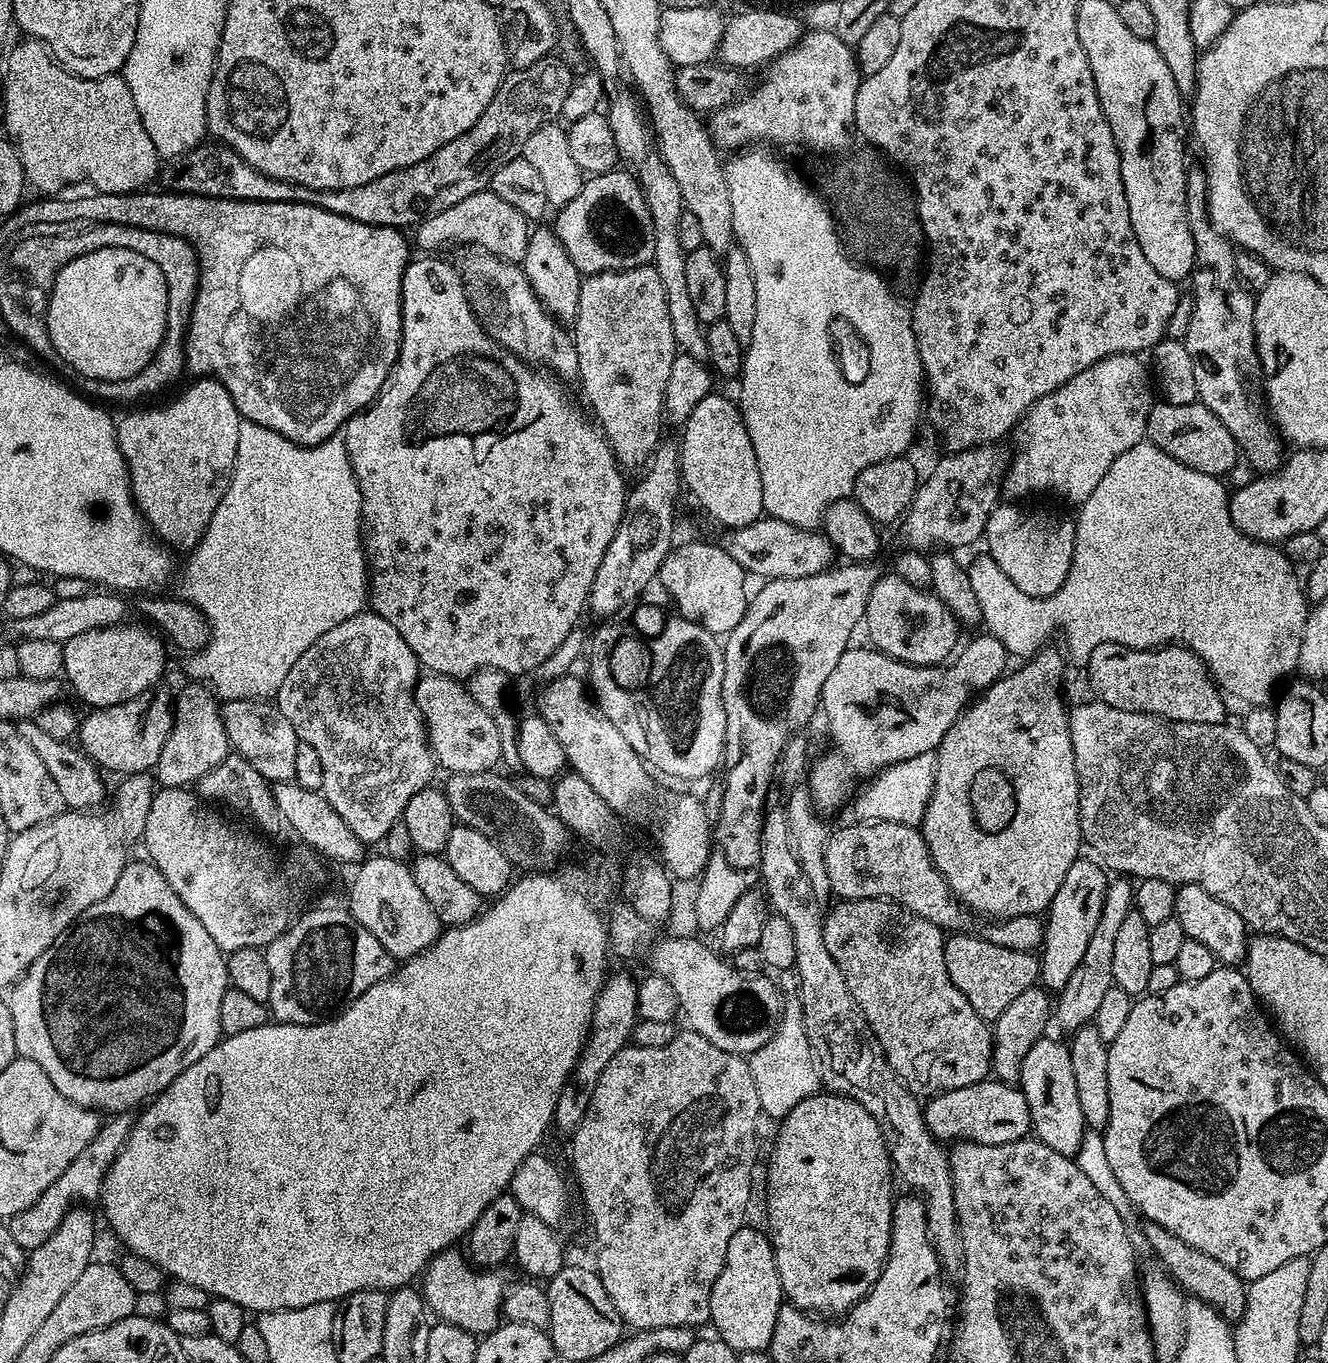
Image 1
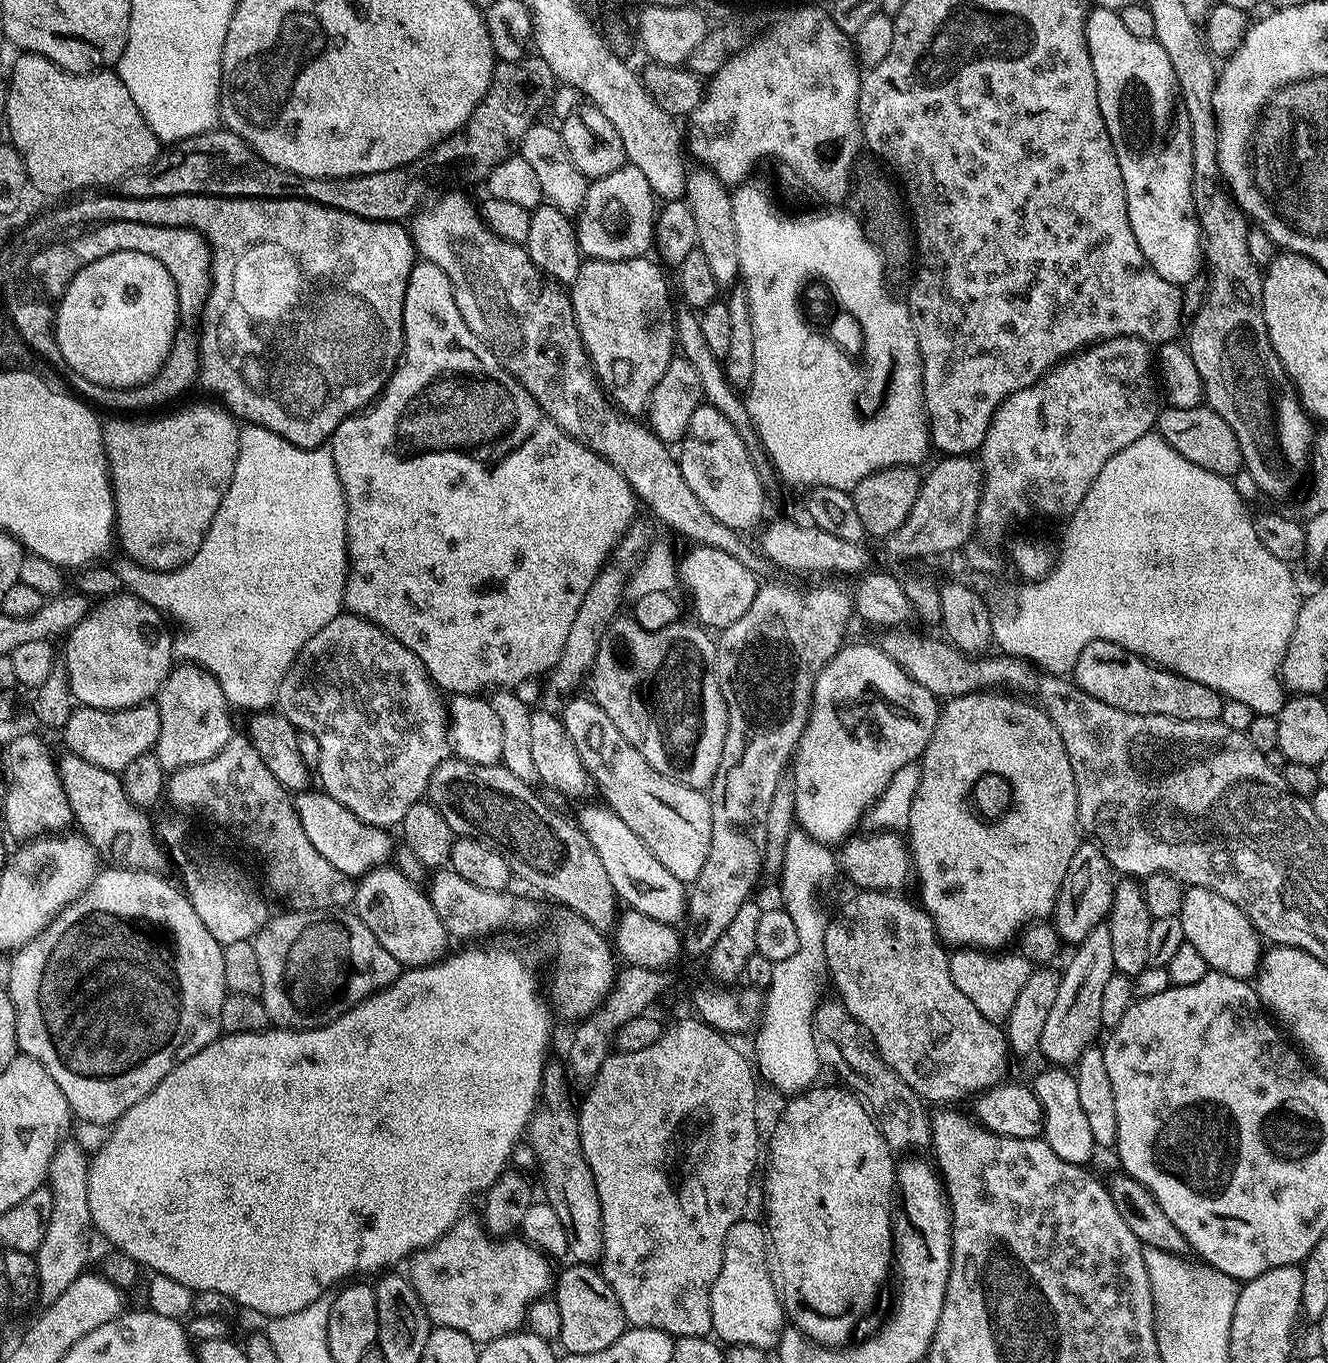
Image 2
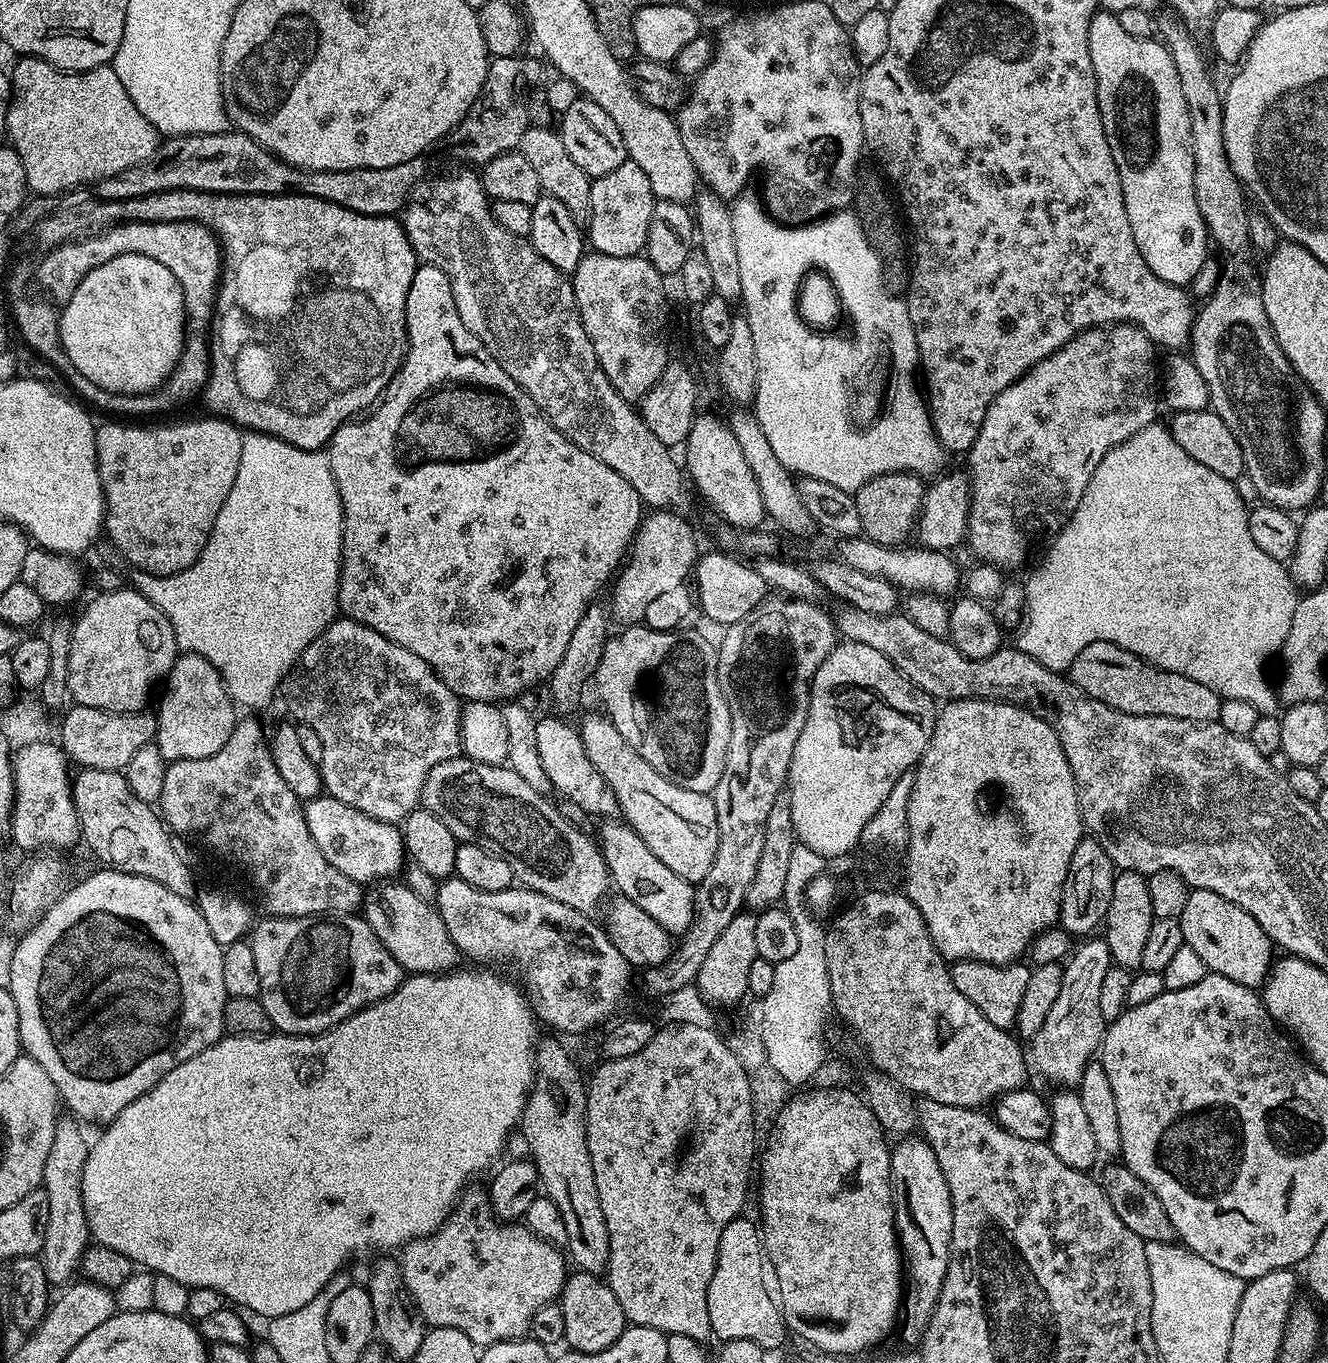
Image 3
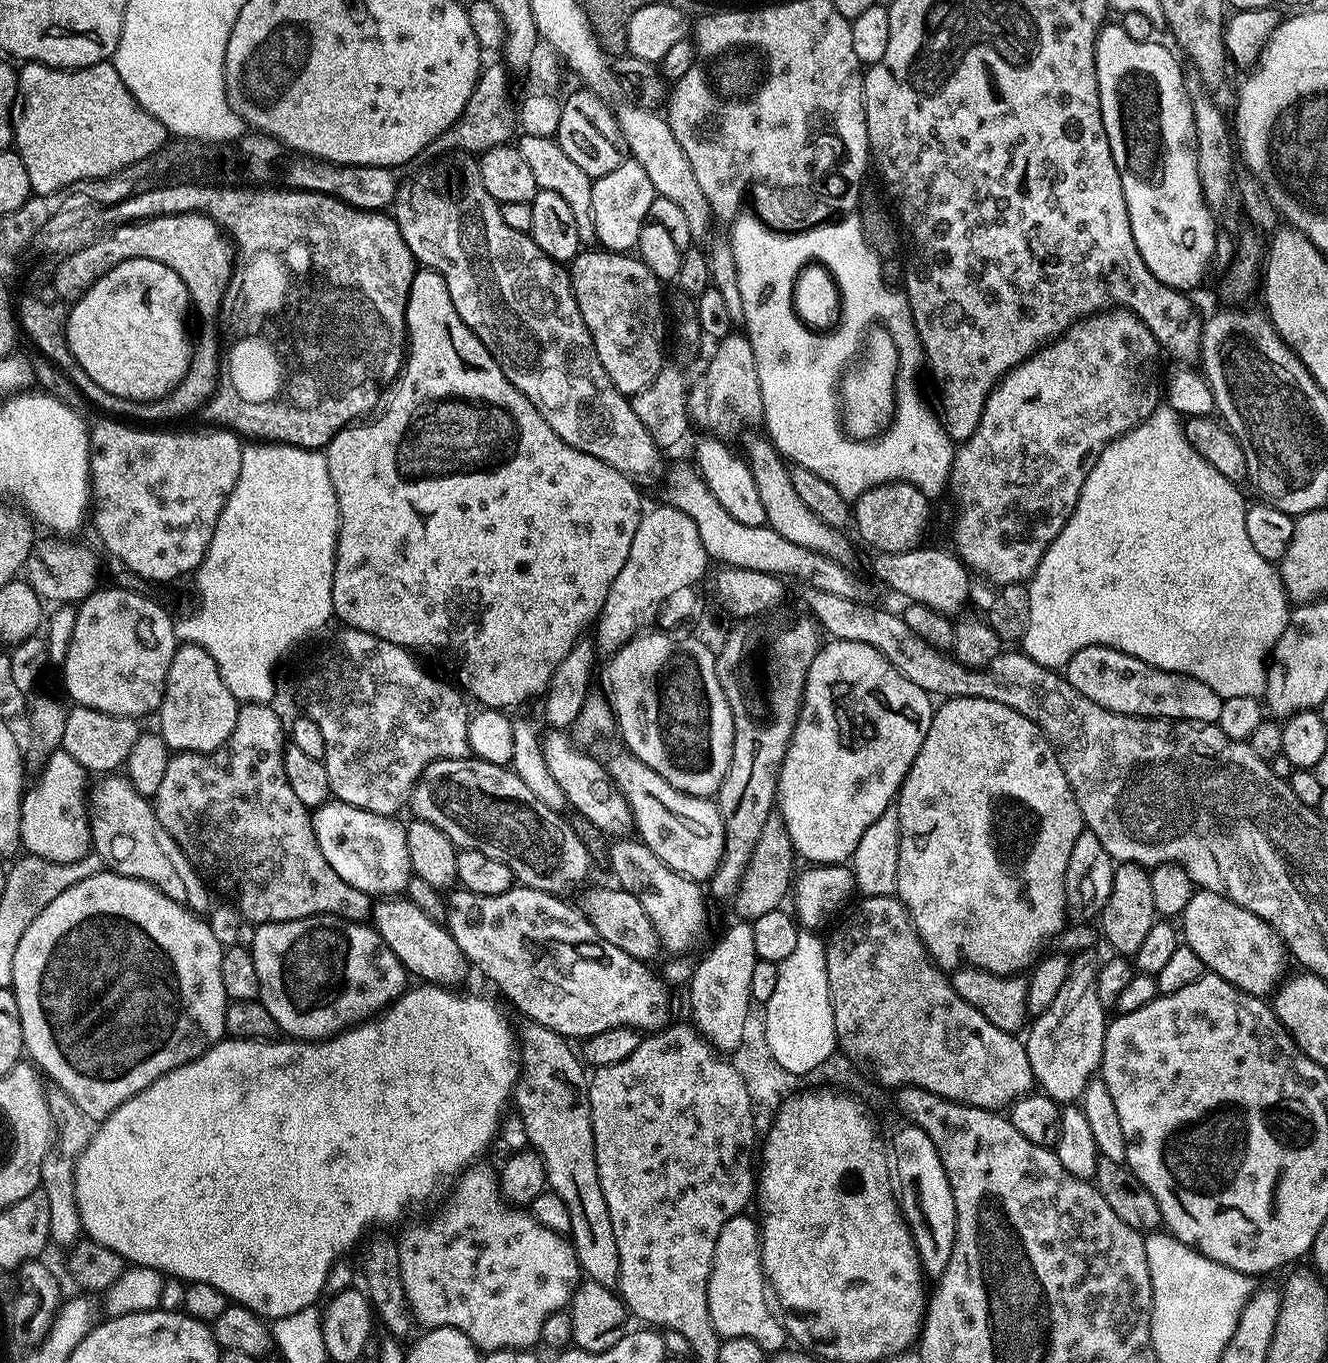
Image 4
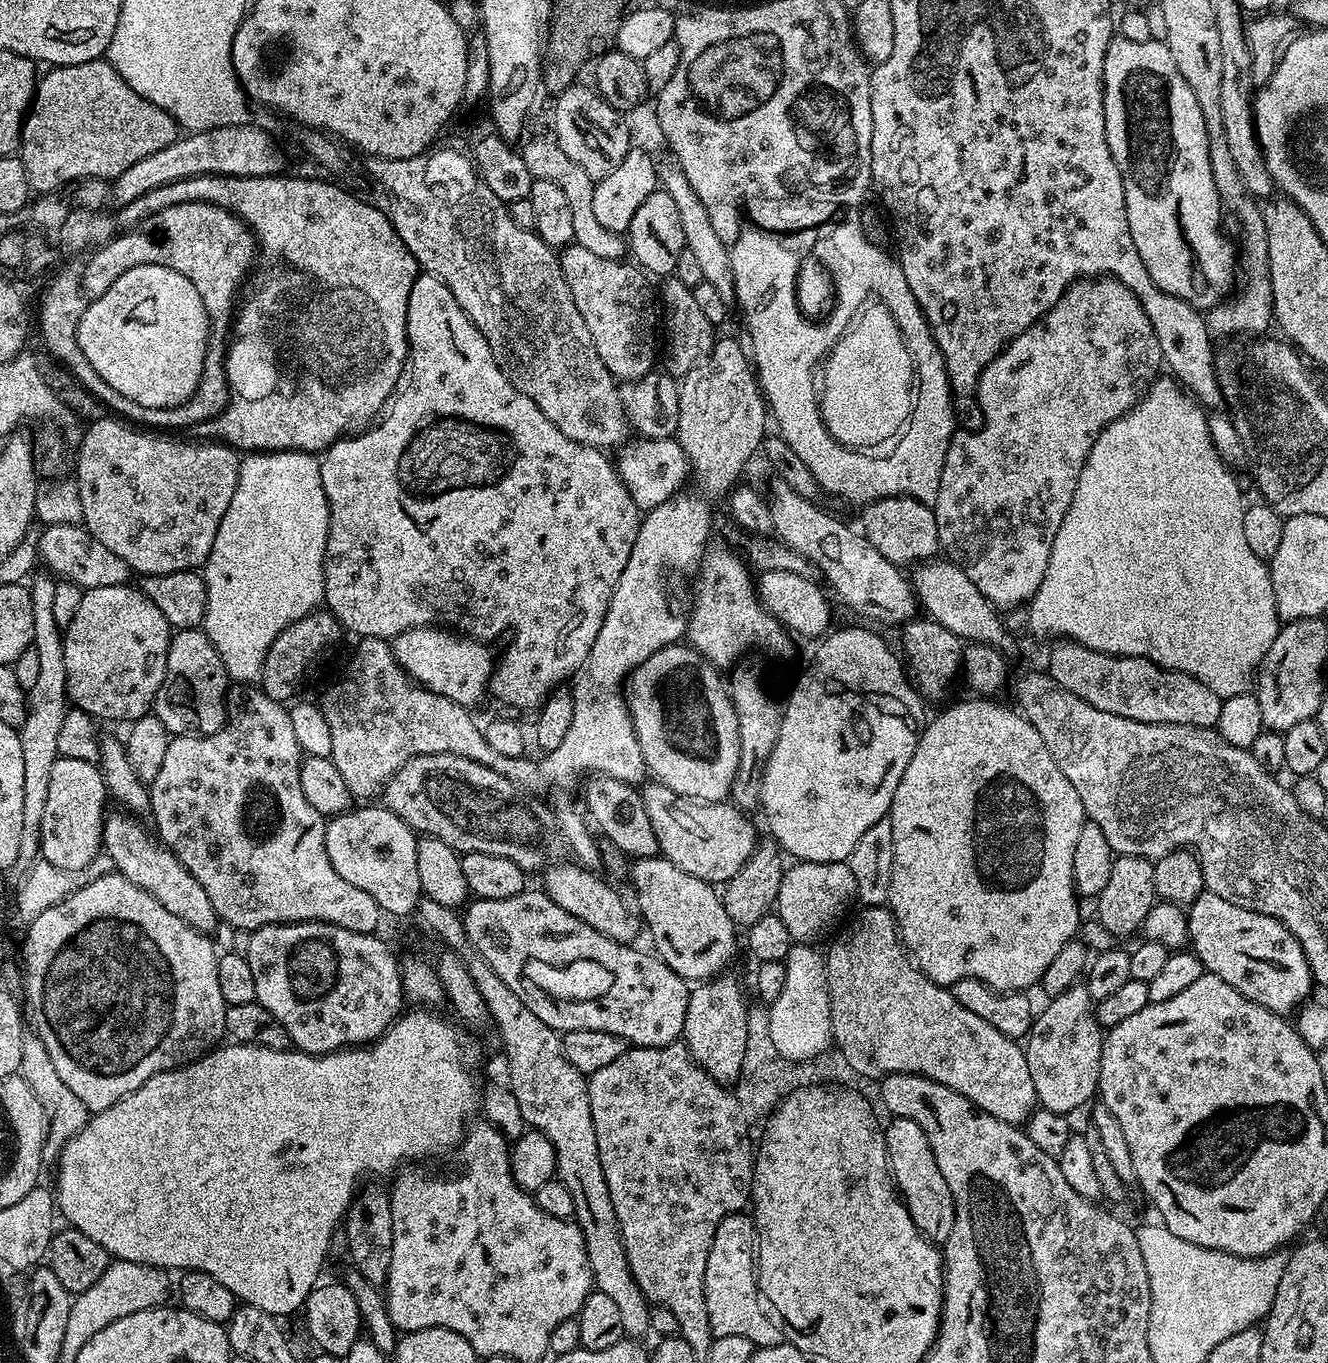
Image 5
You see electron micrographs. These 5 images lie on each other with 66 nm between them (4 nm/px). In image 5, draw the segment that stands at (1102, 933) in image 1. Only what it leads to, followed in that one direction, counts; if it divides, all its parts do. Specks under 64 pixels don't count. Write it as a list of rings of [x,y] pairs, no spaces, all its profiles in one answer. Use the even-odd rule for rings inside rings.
[[[1077,982],[1066,989],[1060,996],[1051,997],[1047,1001],[1044,1013],[1037,1015],[1032,1021],[1032,1030],[1026,1037],[1024,1057],[1030,1066],[1030,1078],[1034,1078],[1034,1090],[1040,1108],[1051,1112],[1072,1114],[1088,1099],[1097,1095],[1100,1086],[1100,1046],[1102,1029],[1094,1015],[1094,1001],[1087,987]]]

